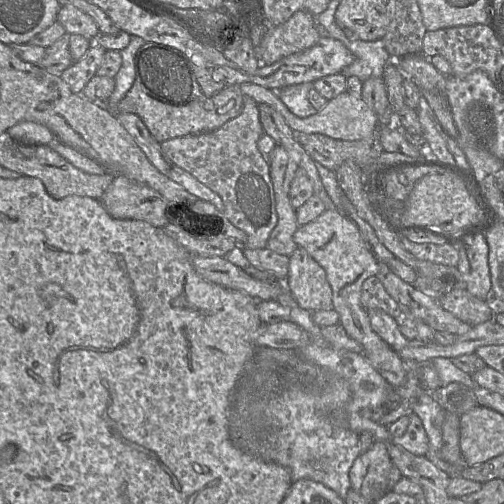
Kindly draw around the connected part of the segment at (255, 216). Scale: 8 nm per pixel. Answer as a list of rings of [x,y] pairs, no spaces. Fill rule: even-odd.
[[[245,96],[242,112],[220,128],[161,143],[162,152],[175,165],[220,195],[224,204],[221,215],[247,235],[245,243],[238,245],[249,249],[265,248],[278,220],[268,159],[258,148],[262,134],[258,104]]]

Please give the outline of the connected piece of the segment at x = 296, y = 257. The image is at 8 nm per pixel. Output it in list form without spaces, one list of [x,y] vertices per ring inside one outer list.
[[[297,247],[289,256],[289,272],[284,285],[304,310],[333,308],[332,289],[325,270],[302,247]]]

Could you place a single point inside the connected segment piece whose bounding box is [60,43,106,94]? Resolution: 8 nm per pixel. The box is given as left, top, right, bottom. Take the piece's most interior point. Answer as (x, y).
(77, 76)

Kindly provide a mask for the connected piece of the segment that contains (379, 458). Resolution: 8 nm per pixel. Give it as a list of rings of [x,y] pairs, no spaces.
[[[375,441],[368,451],[355,459],[349,472],[351,488],[367,501],[375,503],[388,493],[392,466],[387,442]]]

